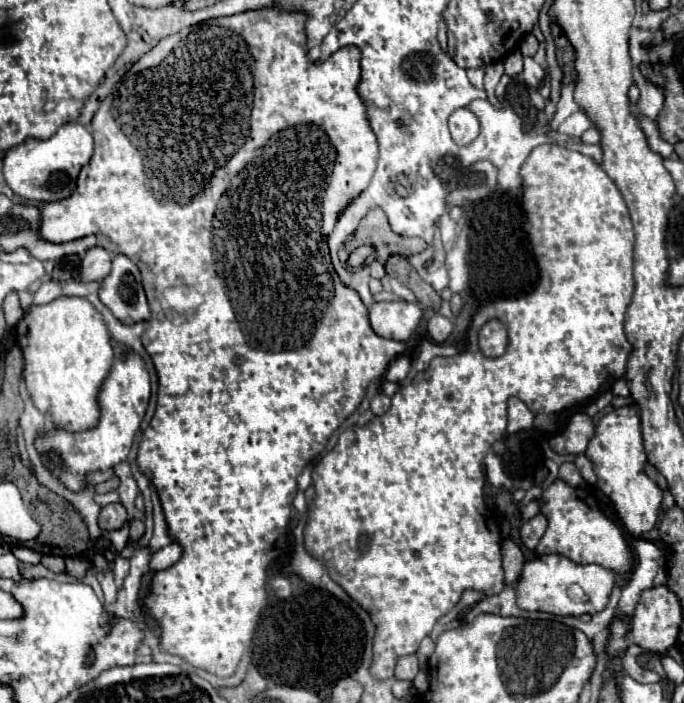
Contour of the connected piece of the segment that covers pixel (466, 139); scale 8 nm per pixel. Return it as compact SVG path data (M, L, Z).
M459 108L449 118L449 132L455 144L467 146L479 136L479 120L469 108Z

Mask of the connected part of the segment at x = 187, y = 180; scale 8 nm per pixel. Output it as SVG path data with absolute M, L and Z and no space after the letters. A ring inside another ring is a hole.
M281 4L183 28L181 32L163 38L115 84L111 94L101 102L97 114L93 116L91 134L95 138L95 152L89 164L81 170L75 192L67 200L49 202L41 208L39 236L43 240L61 244L95 234L103 248L125 254L139 266L143 274L143 288L149 300L151 320L141 336L141 342L155 364L159 376L159 394L153 420L139 442L137 466L141 474L153 482L159 494L169 536L183 548L179 562L153 574L151 590L143 604L161 628L159 648L163 652L181 656L187 664L221 678L235 674L237 664L243 652L249 648L259 616L267 604L265 586L271 564L269 552L289 524L292 502L298 491L297 476L305 464L325 450L329 436L341 426L341 422L345 422L357 410L365 398L367 386L381 378L387 364L405 350L403 342L387 340L373 332L365 304L353 288L341 282L331 264L327 248L327 238L341 212L369 186L379 156L377 138L367 120L367 108L357 92L357 84L361 80L359 60L361 52L357 46L343 46L325 62L311 62L307 58L305 42L305 12L287 10ZM243 124L249 124L245 140Z

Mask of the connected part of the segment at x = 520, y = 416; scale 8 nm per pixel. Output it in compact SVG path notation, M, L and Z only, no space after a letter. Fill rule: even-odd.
M509 398L507 412L509 412L509 424L507 424L509 434L515 434L519 430L529 430L533 426L535 416L519 398Z

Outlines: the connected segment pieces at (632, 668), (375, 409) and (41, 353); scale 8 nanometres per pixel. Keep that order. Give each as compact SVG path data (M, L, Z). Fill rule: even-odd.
M631 646L623 652L623 658L621 658L621 666L623 666L623 672L627 672L627 676L631 676L633 680L637 682L643 682L643 684L649 684L649 682L659 682L659 676L651 670L645 670L641 668L637 662L631 660Z
M377 394L377 396L371 400L371 412L377 414L377 416L385 414L385 412L389 410L389 406L391 406L391 398L385 396L385 394Z
M63 296L45 306L31 306L23 322L27 324L23 378L37 410L67 432L83 432L97 426L101 418L97 396L115 358L111 334L99 312L83 298Z

